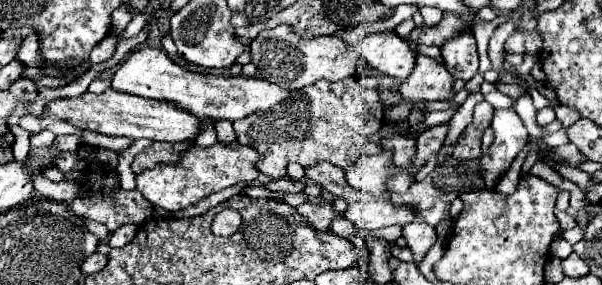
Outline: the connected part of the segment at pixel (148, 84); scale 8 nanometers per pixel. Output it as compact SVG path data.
M142 48L130 52L124 62L118 64L118 70L112 76L112 88L118 92L128 92L144 98L158 98L174 102L180 110L190 112L196 118L212 116L216 120L228 118L238 120L252 112L268 110L270 106L282 102L288 96L288 90L278 88L266 80L258 78L244 78L244 76L212 76L212 74L196 74L184 70L182 66L174 64L166 52L156 48Z

